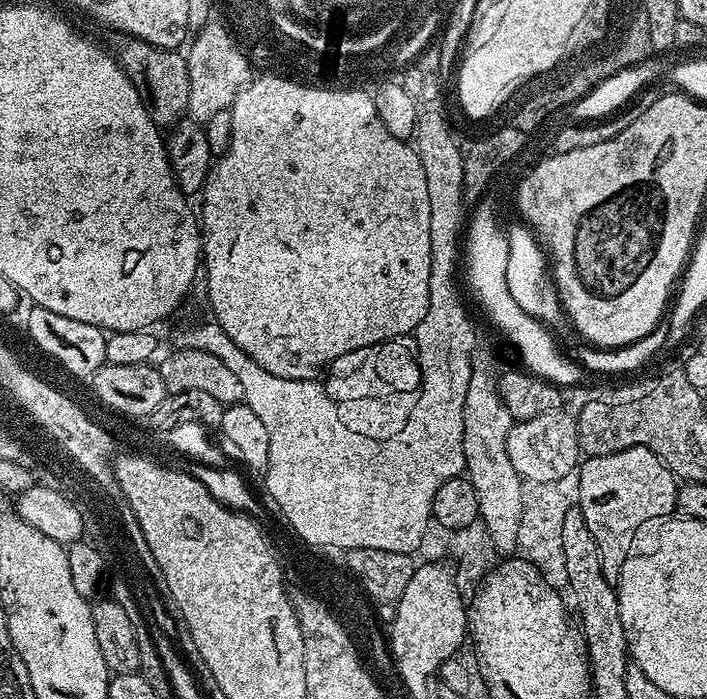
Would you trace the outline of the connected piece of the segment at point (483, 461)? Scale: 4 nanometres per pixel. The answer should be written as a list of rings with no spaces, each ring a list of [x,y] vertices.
[[[480,356],[472,359],[472,372],[470,387],[466,394],[466,405],[463,406],[463,458],[466,478],[474,486],[478,496],[479,519],[490,535],[491,549],[500,554],[510,554],[517,549],[517,536],[520,520],[522,519],[524,481],[511,465],[510,456],[506,449],[506,439],[512,429],[514,421],[509,414],[508,407],[501,400],[498,380],[495,373],[490,370],[490,362]]]

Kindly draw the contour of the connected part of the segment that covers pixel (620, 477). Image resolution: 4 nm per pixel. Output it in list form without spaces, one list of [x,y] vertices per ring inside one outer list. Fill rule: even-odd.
[[[630,446],[626,450],[618,450],[614,454],[602,454],[601,456],[588,456],[579,465],[580,495],[578,507],[585,516],[586,526],[597,543],[600,552],[602,574],[606,582],[616,585],[620,581],[622,562],[626,562],[626,554],[630,550],[630,542],[638,530],[650,518],[659,516],[671,516],[677,511],[676,494],[678,481],[672,475],[672,471],[665,466],[646,446]]]

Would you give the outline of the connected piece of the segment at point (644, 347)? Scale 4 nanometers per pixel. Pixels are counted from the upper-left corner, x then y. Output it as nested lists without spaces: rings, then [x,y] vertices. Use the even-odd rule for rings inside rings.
[[[527,224],[510,226],[506,229],[509,245],[507,247],[506,283],[510,288],[510,295],[518,302],[528,315],[532,315],[551,333],[556,343],[566,353],[569,360],[575,362],[582,369],[589,368],[592,372],[632,372],[640,368],[664,343],[668,344],[670,332],[667,327],[657,326],[650,334],[634,344],[624,348],[597,348],[583,340],[576,332],[576,327],[568,320],[564,308],[560,305],[560,296],[556,292],[556,285],[552,283],[550,265],[547,255],[536,238],[535,232]]]

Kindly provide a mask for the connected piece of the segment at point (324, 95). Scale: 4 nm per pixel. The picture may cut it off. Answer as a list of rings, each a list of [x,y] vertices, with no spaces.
[[[275,74],[257,75],[249,80],[246,87],[236,96],[232,104],[230,115],[232,118],[232,141],[227,152],[219,157],[212,165],[212,171],[208,174],[208,181],[204,184],[202,199],[204,199],[204,216],[202,212],[202,276],[208,279],[208,304],[212,307],[215,323],[222,326],[222,330],[262,370],[270,370],[278,378],[294,378],[295,380],[310,380],[317,374],[323,373],[329,364],[332,364],[342,354],[350,354],[350,350],[358,350],[362,346],[374,346],[383,340],[398,340],[415,333],[418,322],[426,318],[426,310],[430,302],[430,194],[426,194],[426,170],[422,170],[422,162],[415,147],[409,141],[394,138],[386,126],[382,126],[382,118],[378,118],[376,101],[372,96],[366,98],[362,95],[353,95],[345,88],[341,93],[314,92],[298,86],[298,82],[292,82],[286,77]]]

